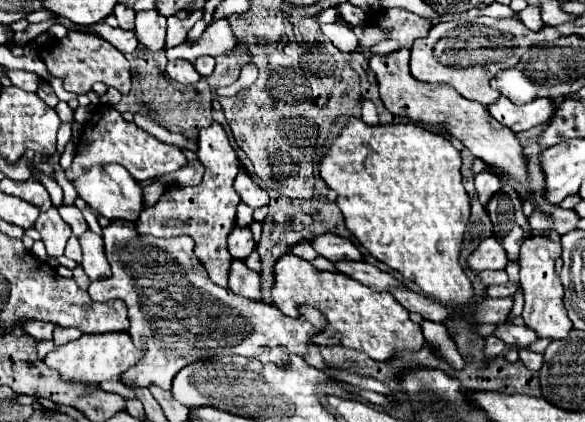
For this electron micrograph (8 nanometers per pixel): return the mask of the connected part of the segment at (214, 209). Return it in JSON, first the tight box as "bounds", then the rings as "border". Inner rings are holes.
{"bounds":[135,121,241,287],"border":[[[213,121],[207,129],[199,131],[197,157],[205,167],[203,181],[195,187],[167,189],[155,205],[141,211],[139,219],[135,221],[135,229],[139,235],[153,237],[189,235],[195,241],[195,255],[207,269],[209,279],[219,287],[227,287],[229,263],[233,259],[227,249],[227,235],[235,223],[235,207],[241,201],[233,189],[233,179],[239,173],[241,163],[235,155],[235,149],[229,145],[225,129],[217,121]]]}

